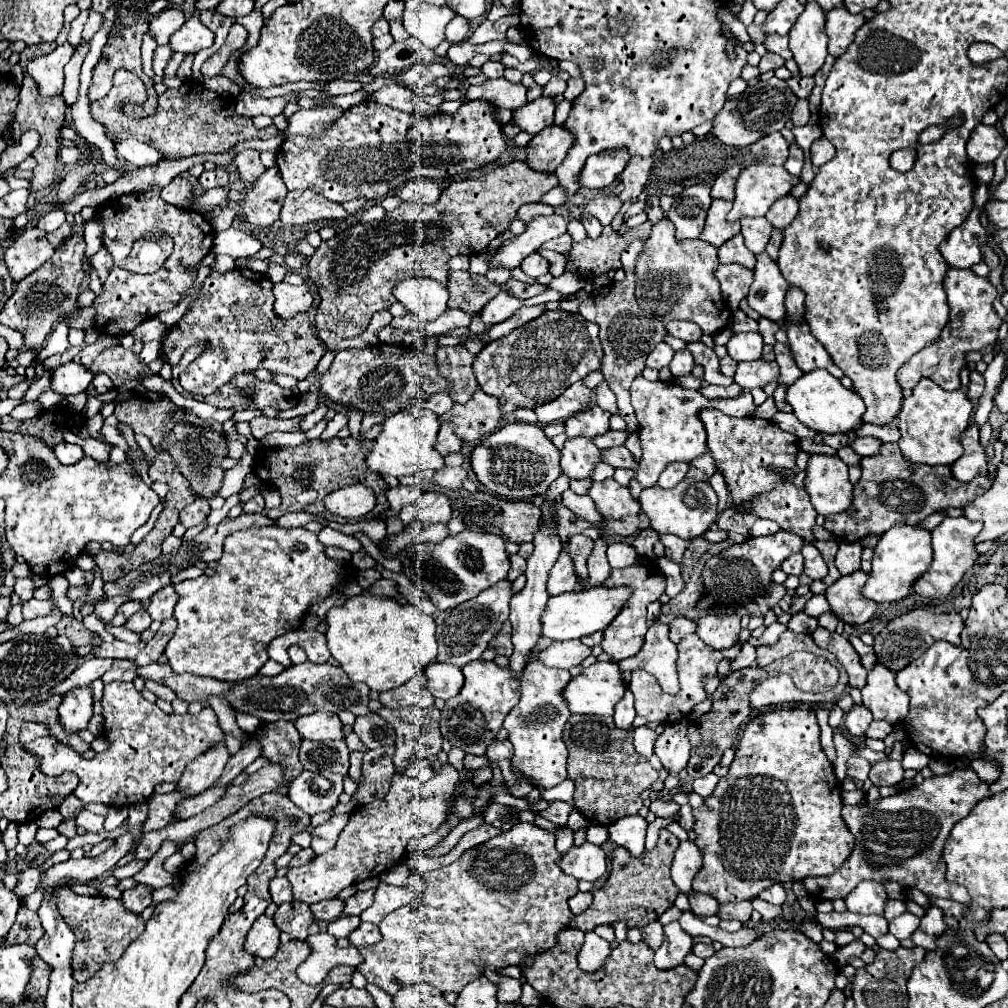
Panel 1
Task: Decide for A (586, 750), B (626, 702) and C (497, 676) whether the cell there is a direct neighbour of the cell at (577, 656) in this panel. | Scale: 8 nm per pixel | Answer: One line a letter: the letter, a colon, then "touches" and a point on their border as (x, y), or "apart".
A: apart
B: apart
C: apart

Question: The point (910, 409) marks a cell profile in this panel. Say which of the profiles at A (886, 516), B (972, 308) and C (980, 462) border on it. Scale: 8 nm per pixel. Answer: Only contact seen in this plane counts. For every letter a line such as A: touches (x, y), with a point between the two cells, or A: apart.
A: touches (918, 463)
B: touches (935, 382)
C: touches (961, 443)

